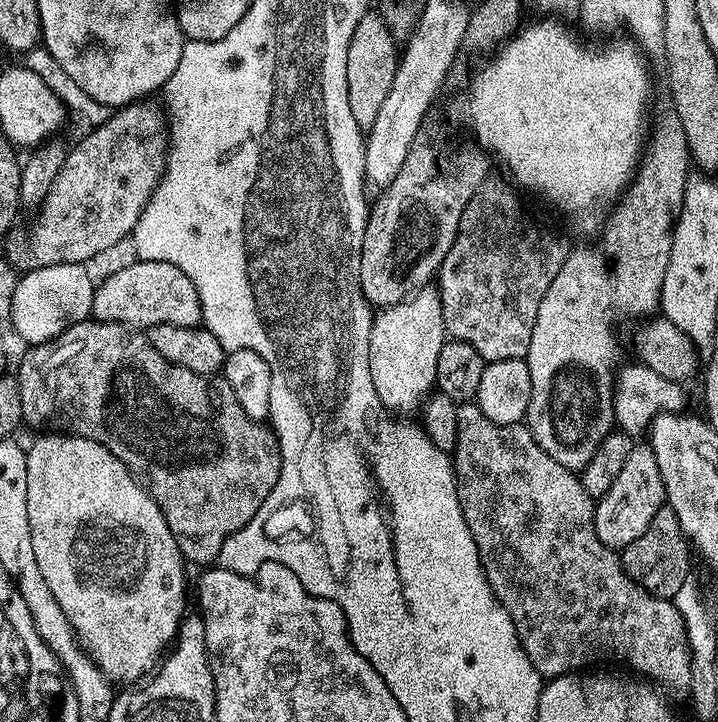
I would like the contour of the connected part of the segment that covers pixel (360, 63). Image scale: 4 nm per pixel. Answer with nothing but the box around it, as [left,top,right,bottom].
[346,10,400,130]

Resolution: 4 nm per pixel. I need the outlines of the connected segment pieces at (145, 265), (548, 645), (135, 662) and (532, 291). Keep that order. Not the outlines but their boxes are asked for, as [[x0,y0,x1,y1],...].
[[91,258,201,330],[451,402,692,693],[26,434,190,682],[438,182,566,362]]

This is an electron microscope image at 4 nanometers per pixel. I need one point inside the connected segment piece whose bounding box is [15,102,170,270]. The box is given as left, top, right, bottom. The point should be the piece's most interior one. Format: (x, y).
(95, 201)

